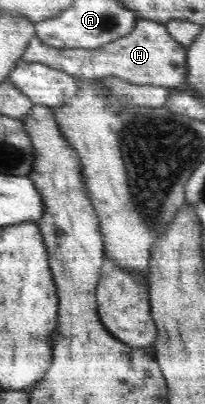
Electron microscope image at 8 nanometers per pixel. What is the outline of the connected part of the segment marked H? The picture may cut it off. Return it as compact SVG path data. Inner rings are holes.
M139 19L134 31L96 49L56 49L32 37L21 59L27 62L38 62L49 65L76 77L88 79L116 76L132 84L155 85L174 88L184 83L188 75L187 47L176 42L168 33L165 23Z

